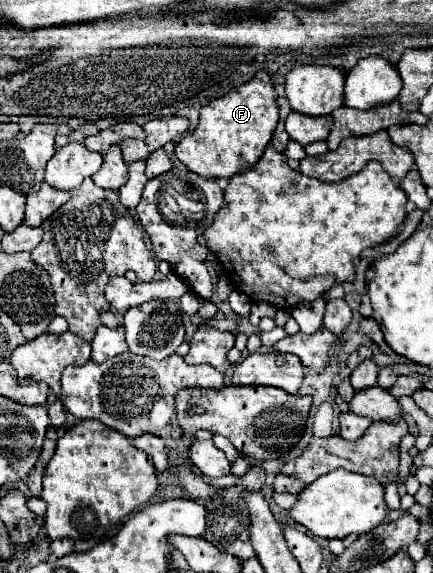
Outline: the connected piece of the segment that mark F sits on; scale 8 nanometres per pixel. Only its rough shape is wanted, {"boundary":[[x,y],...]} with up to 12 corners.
{"boundary":[[259,70],[175,146],[203,178],[255,166],[279,122]]}

